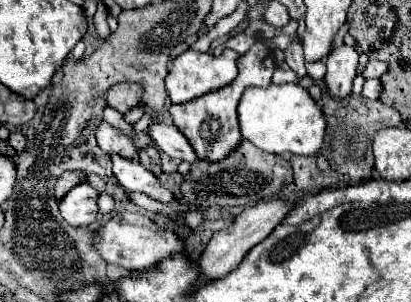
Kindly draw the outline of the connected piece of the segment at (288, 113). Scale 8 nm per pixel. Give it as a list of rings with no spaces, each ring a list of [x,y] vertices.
[[[297,83],[251,87],[239,103],[239,125],[243,139],[255,143],[259,149],[275,155],[313,155],[321,149],[325,137],[325,115],[311,99],[309,91]]]

